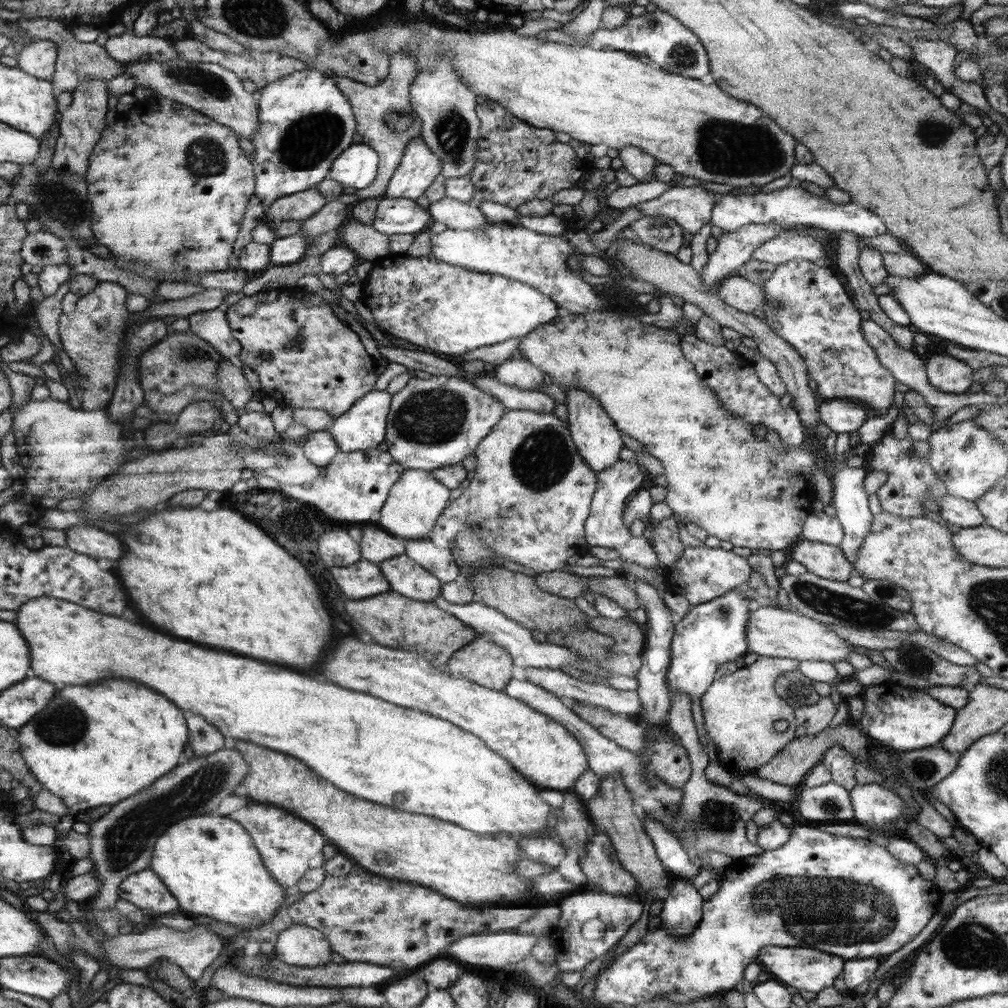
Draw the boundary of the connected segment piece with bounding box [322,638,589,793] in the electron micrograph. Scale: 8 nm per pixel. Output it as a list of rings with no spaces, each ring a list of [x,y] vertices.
[[[342,638],[334,652],[326,656],[322,674],[342,688],[354,688],[370,696],[382,696],[392,704],[414,708],[430,716],[442,717],[466,732],[474,733],[494,752],[501,753],[522,776],[543,789],[562,793],[573,790],[578,778],[589,768],[585,749],[564,725],[502,692],[486,688],[466,677],[456,677],[439,669],[413,650],[392,650],[380,644],[364,644],[356,638]]]

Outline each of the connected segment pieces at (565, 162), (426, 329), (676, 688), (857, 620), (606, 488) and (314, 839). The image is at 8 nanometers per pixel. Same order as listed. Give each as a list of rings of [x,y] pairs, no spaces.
[[[498,101],[479,104],[476,108],[481,121],[476,139],[476,163],[467,174],[474,184],[471,203],[496,202],[517,209],[530,200],[550,199],[560,190],[578,187],[578,180],[590,172],[590,158],[578,158],[569,143],[556,140],[554,132],[537,128],[514,117]]]
[[[389,254],[374,260],[372,270],[364,280],[361,299],[374,312],[378,326],[388,334],[414,342],[424,351],[455,358],[476,348],[492,347],[514,337],[524,337],[537,327],[553,322],[552,318],[558,312],[556,302],[540,289],[500,274],[474,272],[445,264],[431,254],[420,258]]]
[[[739,588],[739,592],[728,592],[711,602],[698,604],[676,619],[675,632],[671,640],[671,660],[666,681],[670,687],[670,696],[676,693],[688,693],[690,700],[702,696],[712,681],[717,678],[720,664],[736,660],[748,653],[746,626],[752,612],[750,598]]]
[[[808,571],[798,576],[786,573],[778,578],[778,581],[781,588],[786,591],[793,610],[808,618],[821,620],[826,624],[852,626],[865,631],[896,630],[904,633],[920,631],[916,618],[910,612],[902,612],[884,604],[877,604],[863,592],[862,588],[855,588],[846,581],[838,582],[820,578]]]
[[[620,459],[616,464],[598,472],[597,476],[596,491],[592,498],[589,518],[585,523],[585,540],[589,548],[592,546],[612,548],[620,554],[619,559],[624,558],[624,560],[634,562],[638,566],[656,570],[658,566],[660,567],[660,563],[658,563],[658,555],[650,544],[650,540],[644,536],[632,536],[629,526],[623,520],[624,507],[627,506],[628,500],[640,491],[646,474],[642,472],[637,463],[625,462]]]
[[[248,800],[245,806],[228,816],[237,820],[250,833],[253,843],[260,850],[266,868],[288,893],[293,891],[293,887],[300,882],[300,878],[307,870],[321,867],[326,861],[323,848],[326,846],[327,838],[324,834],[312,824],[282,808]]]

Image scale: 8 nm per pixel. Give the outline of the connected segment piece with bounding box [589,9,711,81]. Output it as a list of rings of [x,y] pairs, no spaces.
[[[658,9],[655,12],[646,12],[637,18],[629,15],[626,23],[614,30],[600,28],[594,32],[589,42],[598,47],[606,46],[614,51],[623,51],[638,58],[648,57],[650,64],[656,68],[699,81],[711,71],[709,56],[702,46],[702,40],[676,18]]]

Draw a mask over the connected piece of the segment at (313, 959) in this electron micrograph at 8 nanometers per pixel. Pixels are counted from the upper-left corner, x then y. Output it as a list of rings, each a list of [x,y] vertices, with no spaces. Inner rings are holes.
[[[294,924],[278,934],[273,956],[291,966],[313,968],[329,963],[332,946],[324,933],[304,924]]]

